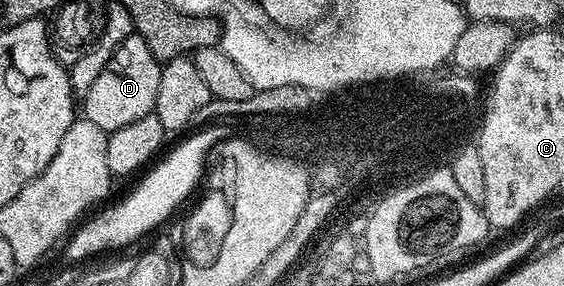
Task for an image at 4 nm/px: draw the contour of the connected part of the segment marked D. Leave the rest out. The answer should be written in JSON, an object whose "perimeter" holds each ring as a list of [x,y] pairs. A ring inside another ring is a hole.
{"perimeter":[[[137,34],[125,37],[111,52],[105,69],[101,69],[93,89],[81,99],[82,118],[93,121],[102,131],[113,132],[141,121],[141,117],[152,114],[157,101],[157,89],[161,81],[161,63],[153,57],[149,45]]]}

